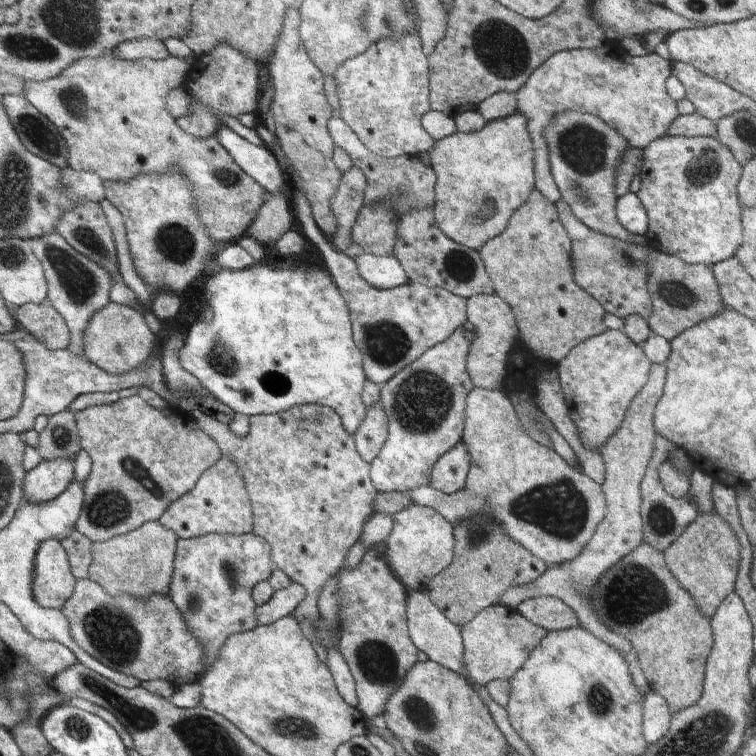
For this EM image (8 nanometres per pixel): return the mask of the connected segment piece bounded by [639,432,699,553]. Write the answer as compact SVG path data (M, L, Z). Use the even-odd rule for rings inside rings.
M656 432L654 436L654 450L652 450L652 458L648 462L648 470L640 482L640 516L642 522L643 543L656 548L659 552L664 553L664 550L673 544L680 534L684 533L686 526L692 524L699 516L698 506L692 500L690 492L684 498L673 498L666 493L659 480L658 468L667 461L668 454L672 450L676 450L678 446L670 440L666 440L660 432Z

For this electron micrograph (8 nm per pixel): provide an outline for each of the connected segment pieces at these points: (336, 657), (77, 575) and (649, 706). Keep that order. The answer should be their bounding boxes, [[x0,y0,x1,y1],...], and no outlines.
[[325,645,358,707],[59,528,92,580],[643,688,670,744]]

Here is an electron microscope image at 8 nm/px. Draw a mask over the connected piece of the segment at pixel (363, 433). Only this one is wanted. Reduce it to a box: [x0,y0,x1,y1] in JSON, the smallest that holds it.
[354,401,388,463]

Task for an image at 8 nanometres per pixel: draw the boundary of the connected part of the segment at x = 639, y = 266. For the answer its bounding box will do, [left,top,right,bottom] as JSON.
[555,200,653,320]

